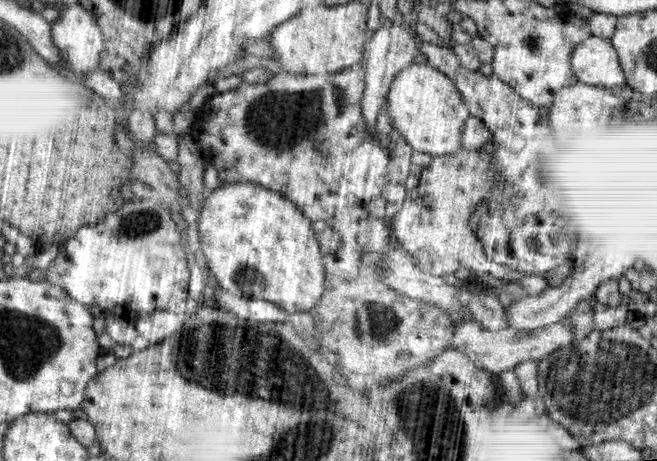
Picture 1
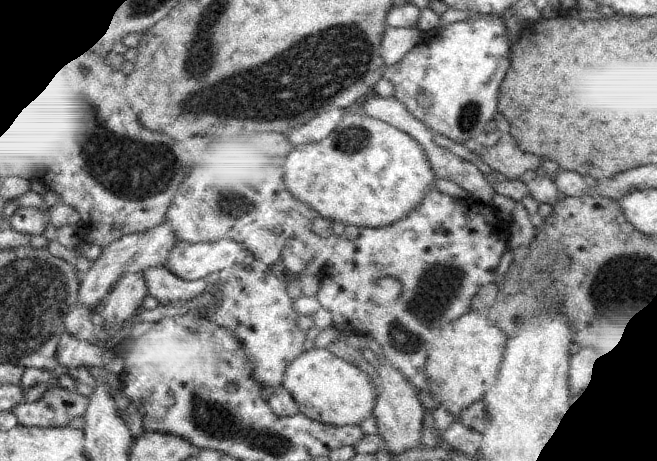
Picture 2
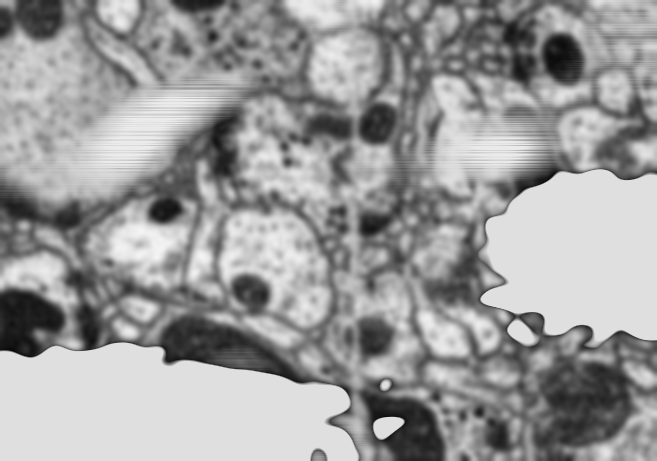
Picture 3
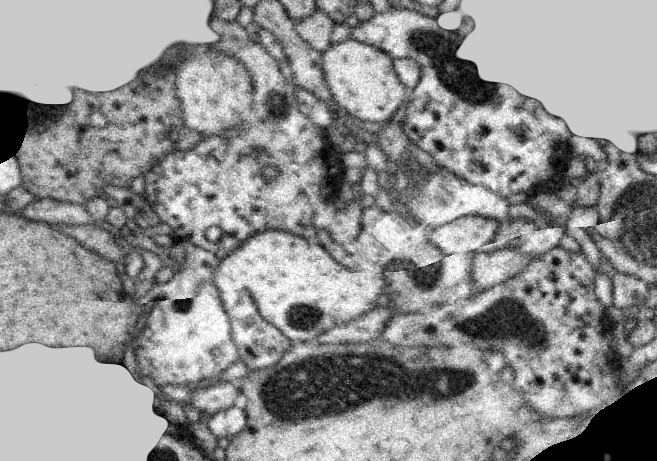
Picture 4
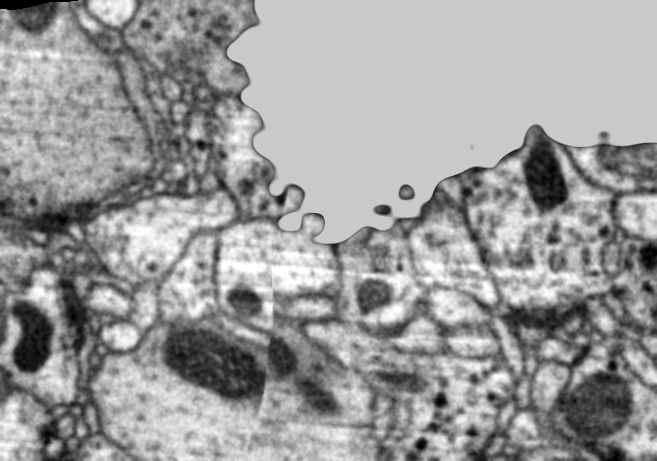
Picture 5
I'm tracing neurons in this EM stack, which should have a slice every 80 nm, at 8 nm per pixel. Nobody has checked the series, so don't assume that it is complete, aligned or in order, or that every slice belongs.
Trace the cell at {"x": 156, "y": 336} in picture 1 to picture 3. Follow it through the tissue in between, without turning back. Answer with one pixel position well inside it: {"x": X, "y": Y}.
{"x": 138, "y": 308}

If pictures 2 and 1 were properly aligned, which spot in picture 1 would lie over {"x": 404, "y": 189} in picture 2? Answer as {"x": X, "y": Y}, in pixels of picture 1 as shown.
{"x": 245, "y": 211}

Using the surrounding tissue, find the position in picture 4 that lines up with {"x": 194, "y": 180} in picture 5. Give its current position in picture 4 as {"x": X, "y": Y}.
{"x": 169, "y": 259}

